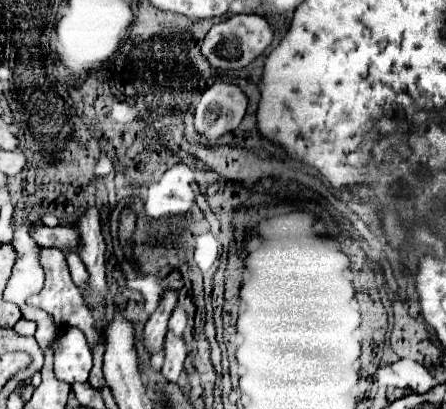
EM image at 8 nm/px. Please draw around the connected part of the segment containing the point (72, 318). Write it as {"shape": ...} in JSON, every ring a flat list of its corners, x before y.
{"shape":[[41,247,39,261,41,261,41,265,45,269,45,287,39,293,29,296,26,304,40,309,47,309,47,313,51,317,55,317,55,313,59,311,59,325,79,327,85,333,85,337,91,343,95,343,95,327,91,327,91,311,87,311,87,307,83,307,83,299,79,299,79,289,71,279,69,267,65,263,65,255,55,247]]}

